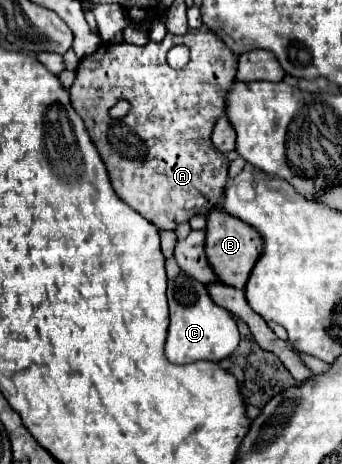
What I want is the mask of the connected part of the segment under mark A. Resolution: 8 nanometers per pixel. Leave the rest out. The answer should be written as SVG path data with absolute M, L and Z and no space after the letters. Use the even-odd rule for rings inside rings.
M188 32L184 36L168 34L164 42L150 42L146 46L102 44L98 52L80 60L76 80L70 86L72 108L84 120L86 130L106 164L112 188L118 198L130 208L140 212L146 220L156 224L160 230L174 230L178 224L188 222L194 214L208 214L224 194L228 180L228 158L218 152L210 140L216 120L226 110L226 92L234 84L238 60L232 50L212 32ZM172 44L190 48L190 62L182 70L172 70L166 62L166 54ZM118 100L128 100L130 110L120 120L112 120L108 114Z

